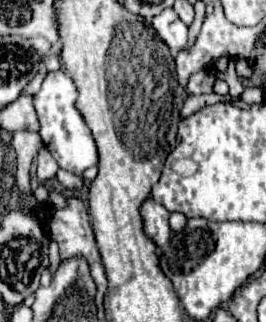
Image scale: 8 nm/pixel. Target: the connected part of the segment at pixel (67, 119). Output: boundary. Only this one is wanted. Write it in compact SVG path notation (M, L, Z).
M54 71L48 73L48 77L42 83L42 89L34 95L34 107L38 111L38 119L42 125L40 127L42 141L52 151L58 165L74 175L82 175L88 167L98 165L98 149L90 127L84 123L80 111L76 109L76 99L78 89L74 81L66 73Z

